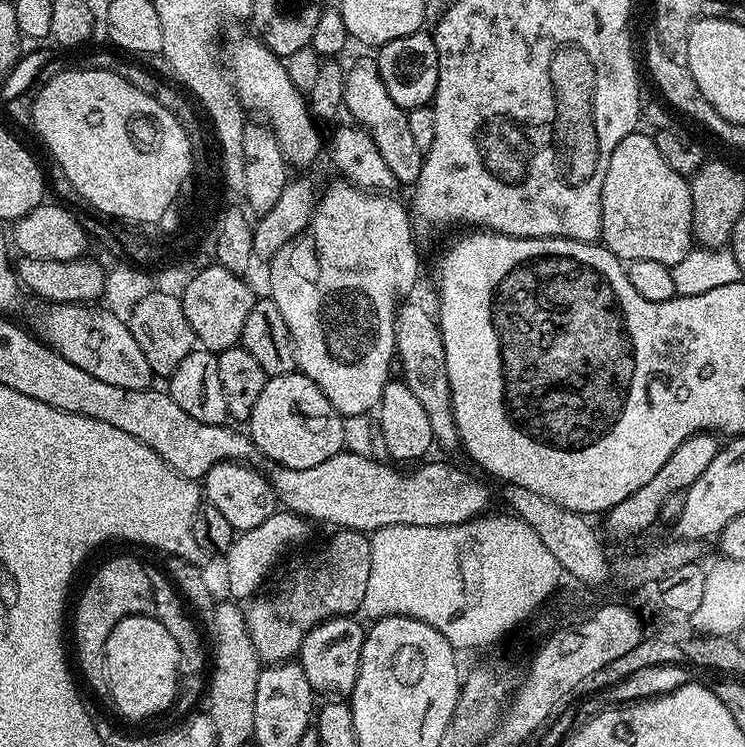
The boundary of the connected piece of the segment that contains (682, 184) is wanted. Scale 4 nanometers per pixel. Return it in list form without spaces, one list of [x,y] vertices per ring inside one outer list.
[[[643,130],[626,134],[626,138],[614,146],[610,166],[606,166],[600,197],[600,240],[621,262],[662,262],[662,266],[671,269],[692,251],[694,239],[689,181],[666,166],[666,158],[658,154],[655,139]]]

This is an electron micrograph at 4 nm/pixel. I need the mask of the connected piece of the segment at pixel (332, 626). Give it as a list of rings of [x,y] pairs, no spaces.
[[[355,615],[332,616],[314,626],[310,634],[306,634],[298,653],[298,662],[310,682],[313,693],[329,692],[329,697],[340,698],[354,690],[354,682],[358,682],[358,666],[362,662],[366,631],[365,625],[360,625],[356,619]]]

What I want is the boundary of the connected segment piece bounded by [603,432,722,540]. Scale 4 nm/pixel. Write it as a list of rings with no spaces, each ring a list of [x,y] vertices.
[[[698,432],[695,436],[686,438],[686,442],[682,442],[682,446],[678,446],[678,450],[670,454],[670,458],[666,458],[666,466],[662,466],[662,470],[658,470],[658,474],[654,474],[654,478],[650,478],[650,482],[642,486],[642,490],[634,490],[630,498],[618,502],[618,506],[614,506],[606,513],[603,517],[603,531],[608,531],[616,540],[628,540],[631,536],[642,535],[652,523],[655,525],[660,518],[662,502],[666,502],[670,494],[684,492],[691,484],[698,482],[702,470],[706,470],[706,466],[714,462],[722,447],[721,441],[716,440],[719,439],[708,432]]]

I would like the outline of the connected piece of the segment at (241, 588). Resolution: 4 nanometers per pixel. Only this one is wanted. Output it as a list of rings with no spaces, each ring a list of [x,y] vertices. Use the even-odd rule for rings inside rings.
[[[278,510],[270,514],[262,526],[254,526],[254,530],[239,533],[226,550],[225,556],[228,557],[224,560],[224,576],[228,579],[228,592],[232,595],[229,597],[233,601],[244,602],[257,595],[265,587],[264,579],[271,574],[272,567],[283,558],[284,551],[307,538],[308,528],[309,521],[304,517],[295,512]]]

